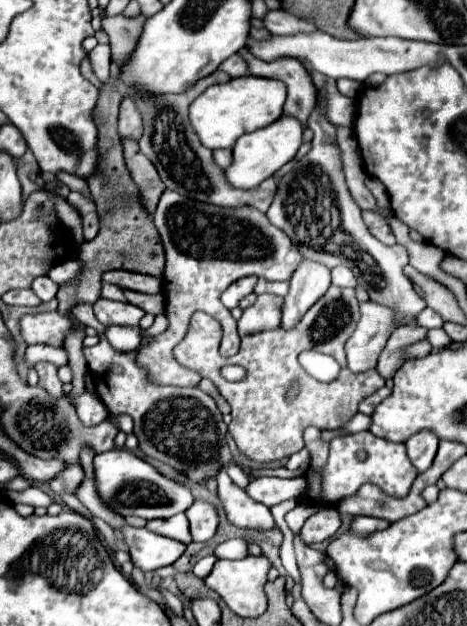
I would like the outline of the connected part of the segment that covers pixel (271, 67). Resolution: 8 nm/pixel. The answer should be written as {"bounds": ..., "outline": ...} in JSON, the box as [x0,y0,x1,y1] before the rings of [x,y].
{"bounds":[239,47,317,127],"outline":[[[247,47],[241,49],[239,55],[249,65],[249,75],[279,79],[287,85],[287,101],[283,107],[283,115],[293,115],[301,119],[303,127],[307,127],[309,111],[313,111],[317,101],[317,89],[311,85],[311,77],[307,69],[303,69],[303,65],[297,59],[289,59],[289,57],[279,57],[275,61],[265,63],[255,55],[251,55]]]}

